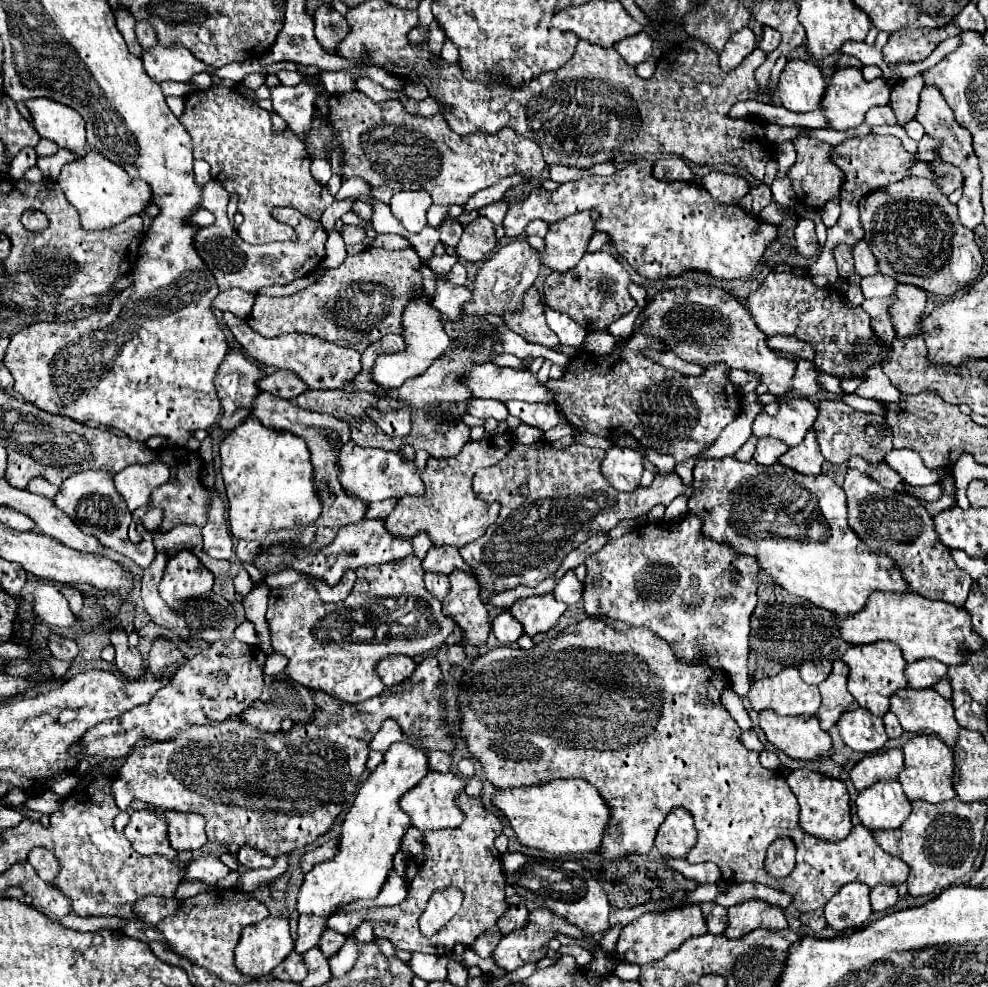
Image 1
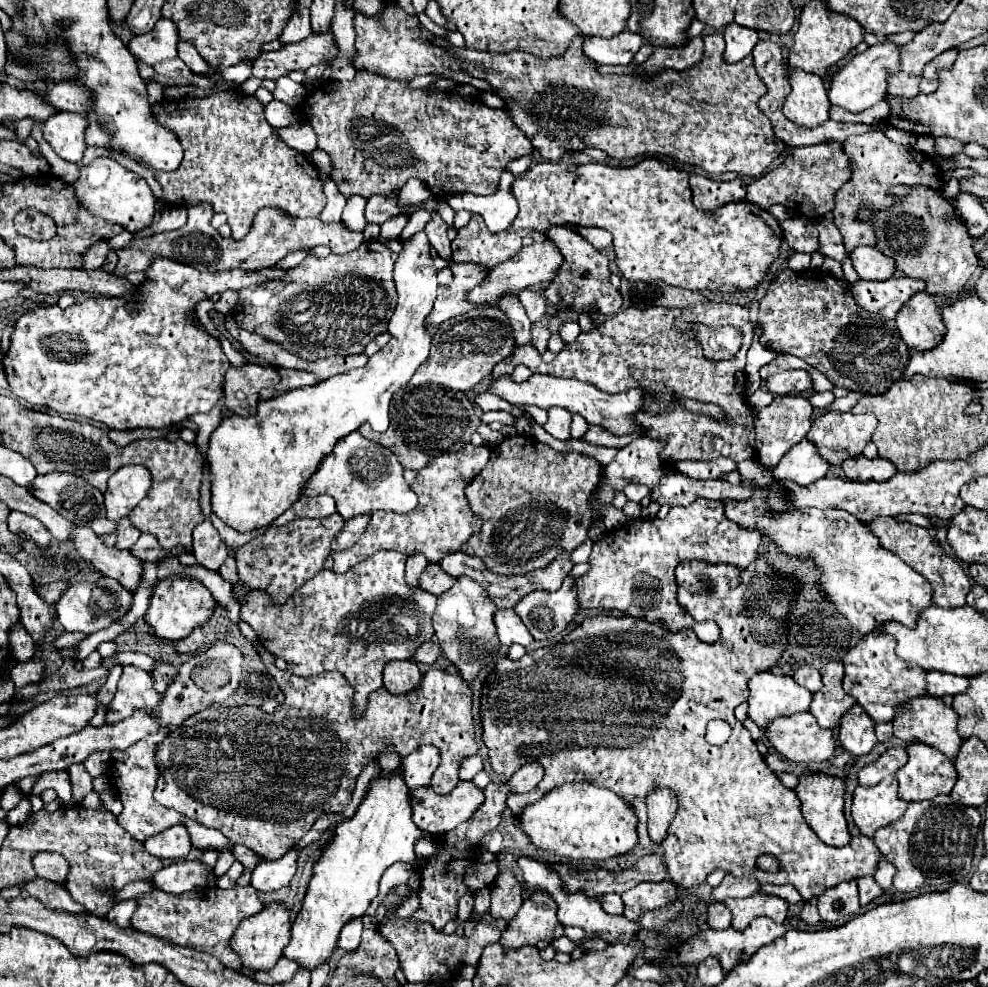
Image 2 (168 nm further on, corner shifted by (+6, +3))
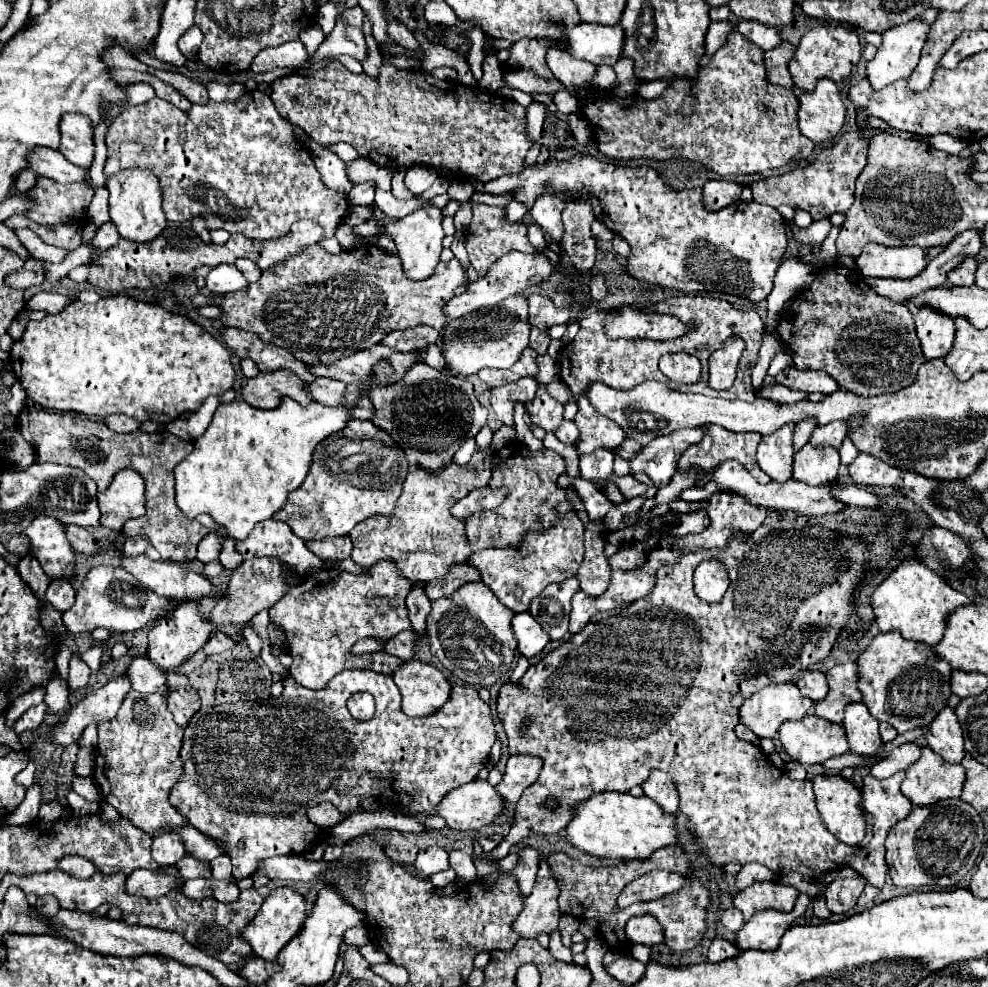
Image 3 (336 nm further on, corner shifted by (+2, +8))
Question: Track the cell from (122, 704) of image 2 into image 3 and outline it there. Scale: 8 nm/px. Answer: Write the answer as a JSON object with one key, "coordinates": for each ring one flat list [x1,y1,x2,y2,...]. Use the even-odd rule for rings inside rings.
{"coordinates":[[131,690,123,700,117,718,99,724,93,780,97,782,103,800,145,832,153,834,163,826,187,824,187,820,169,804,169,792,183,770,179,758,181,740,183,730,177,728,167,710,167,698,159,694,139,694]]}

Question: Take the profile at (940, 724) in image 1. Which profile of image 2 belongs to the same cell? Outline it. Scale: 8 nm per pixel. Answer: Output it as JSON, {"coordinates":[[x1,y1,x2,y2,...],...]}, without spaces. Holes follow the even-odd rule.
{"coordinates":[[925,695,925,697,913,697,905,705,897,705,897,717,893,719,895,727,895,737,911,743,911,741,921,741,927,743,941,753,945,753,949,759,953,759,961,747,961,737,957,733,957,713,945,705,939,697]]}

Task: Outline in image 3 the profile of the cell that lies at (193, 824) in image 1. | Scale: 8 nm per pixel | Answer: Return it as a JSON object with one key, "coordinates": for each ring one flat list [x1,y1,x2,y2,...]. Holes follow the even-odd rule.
{"coordinates":[[169,832,169,834,161,834,153,840,153,848,151,848,153,860,165,868,165,866,175,866,175,862,179,862,185,856,185,848,183,842,177,834]]}

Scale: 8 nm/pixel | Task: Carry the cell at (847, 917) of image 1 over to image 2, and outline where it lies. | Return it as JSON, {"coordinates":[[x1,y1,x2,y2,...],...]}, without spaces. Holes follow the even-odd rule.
{"coordinates":[[855,881,835,885,819,897,819,915,831,925,847,923,859,913,859,891]]}

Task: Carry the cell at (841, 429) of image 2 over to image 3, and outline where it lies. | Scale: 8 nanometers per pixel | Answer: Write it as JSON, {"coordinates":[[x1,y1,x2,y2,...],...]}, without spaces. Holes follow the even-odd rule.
{"coordinates":[[831,422,831,424,825,424,825,426,817,426,811,434,811,440,809,444,813,446,833,446,833,448,839,448,841,446,841,440,847,436,847,428,845,424,841,422]]}

